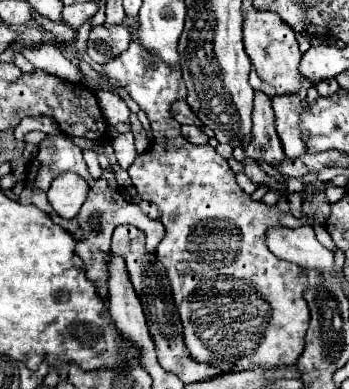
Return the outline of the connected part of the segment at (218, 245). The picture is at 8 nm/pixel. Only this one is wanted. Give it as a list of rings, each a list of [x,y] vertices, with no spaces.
[[[131,30],[129,48],[117,58],[103,64],[109,80],[117,80],[151,122],[153,144],[147,152],[139,154],[129,168],[129,176],[147,202],[153,202],[161,212],[165,238],[157,246],[157,258],[167,268],[173,290],[173,300],[179,308],[185,328],[185,344],[191,358],[197,362],[219,364],[221,360],[256,360],[259,368],[283,368],[297,364],[305,348],[305,332],[309,326],[309,308],[303,300],[305,276],[297,264],[277,258],[265,246],[265,230],[279,222],[277,206],[269,208],[263,202],[251,200],[247,192],[235,182],[235,172],[227,160],[221,158],[209,144],[195,146],[181,136],[181,124],[171,116],[171,104],[187,96],[185,82],[179,66],[165,66],[157,56],[149,54],[139,42],[137,30]]]

